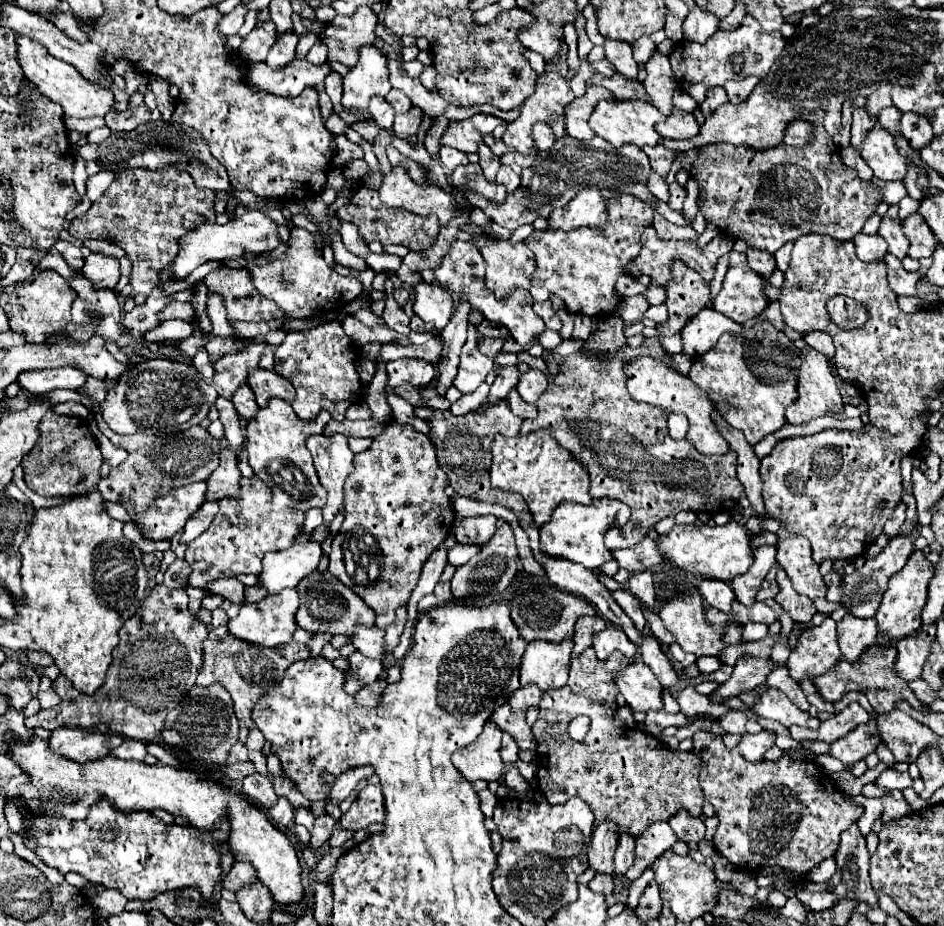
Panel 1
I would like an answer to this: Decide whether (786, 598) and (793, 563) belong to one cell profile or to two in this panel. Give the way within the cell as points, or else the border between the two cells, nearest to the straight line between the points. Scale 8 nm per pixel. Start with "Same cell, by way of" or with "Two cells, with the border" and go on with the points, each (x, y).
Two cells, with the border (779, 568), (783, 569), (787, 573), (787, 576), (789, 576), (790, 581), (793, 583), (793, 588), (799, 594), (805, 595), (806, 597), (813, 599)

